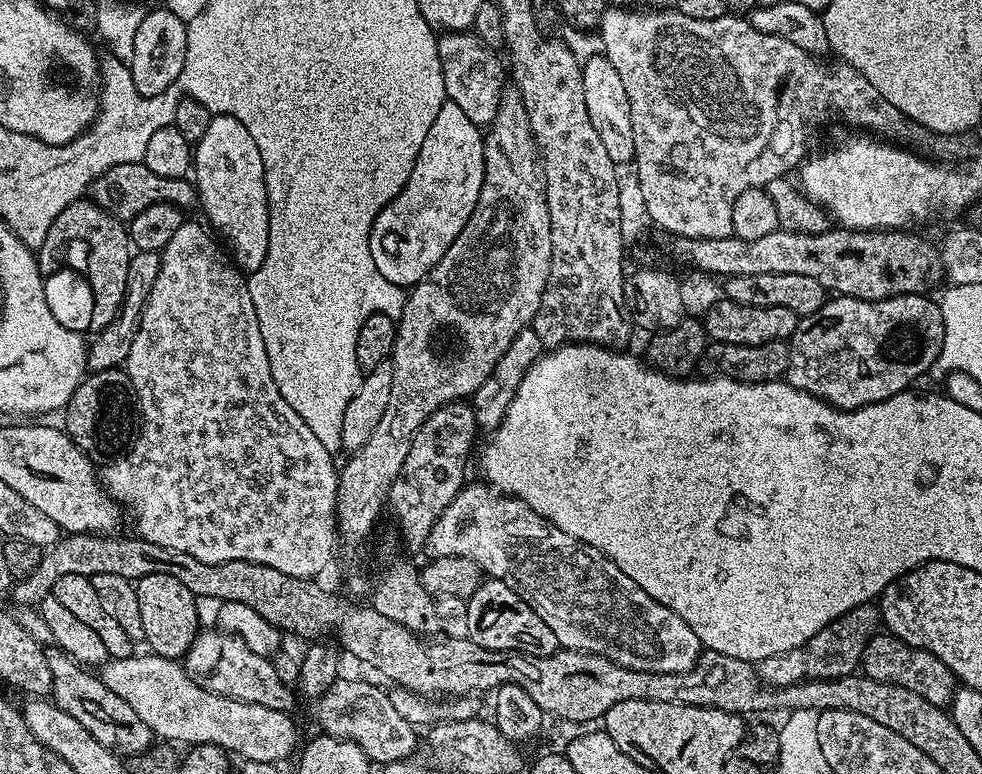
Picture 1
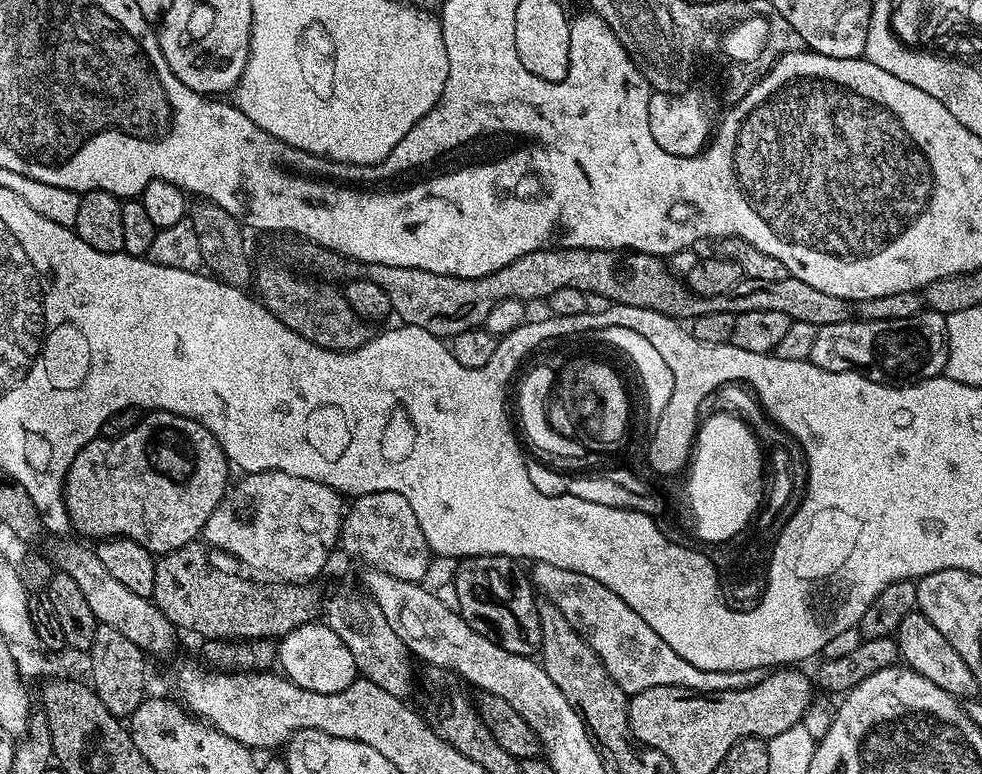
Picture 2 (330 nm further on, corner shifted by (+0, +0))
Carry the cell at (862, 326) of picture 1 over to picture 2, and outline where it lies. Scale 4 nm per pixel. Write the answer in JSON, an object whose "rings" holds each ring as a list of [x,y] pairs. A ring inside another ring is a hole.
{"rings":[[[925,310],[914,318],[901,320],[861,320],[849,318],[834,326],[818,328],[818,339],[810,357],[814,366],[827,372],[851,372],[853,370],[865,375],[870,380],[896,382],[901,385],[914,384],[918,380],[933,380],[941,375],[948,366],[948,322],[943,312]]]}

